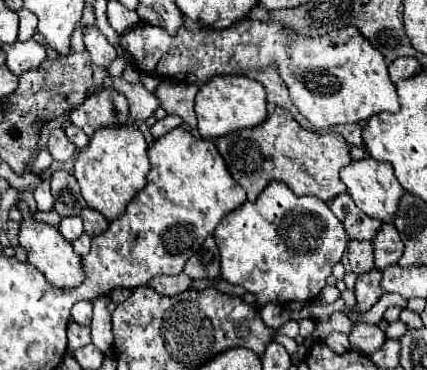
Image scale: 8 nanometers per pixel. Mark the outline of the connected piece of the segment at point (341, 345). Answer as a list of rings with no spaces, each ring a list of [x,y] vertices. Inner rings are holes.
[[[331,332],[331,334],[325,338],[325,344],[327,344],[333,352],[337,352],[337,354],[343,354],[343,352],[349,350],[349,340],[347,340],[347,336],[345,336],[343,332]]]

